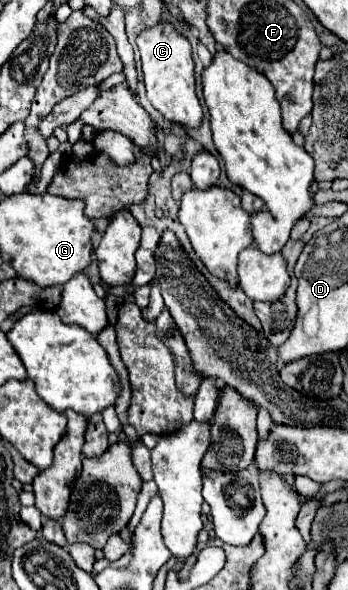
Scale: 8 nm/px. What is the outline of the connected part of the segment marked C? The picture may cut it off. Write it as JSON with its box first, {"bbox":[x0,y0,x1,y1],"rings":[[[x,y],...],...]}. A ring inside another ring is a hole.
{"bbox":[136,23,202,129],"rings":[[[158,23],[152,29],[144,29],[136,39],[140,59],[142,59],[142,73],[146,85],[146,97],[156,111],[160,111],[168,121],[184,125],[186,129],[200,129],[202,125],[202,105],[196,97],[196,81],[194,81],[194,61],[190,43],[182,37],[174,25]]]}

